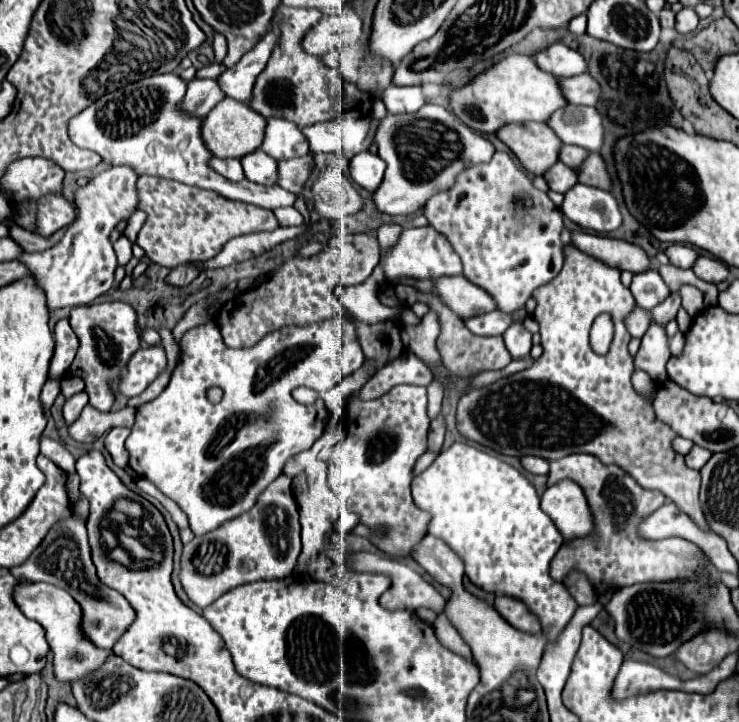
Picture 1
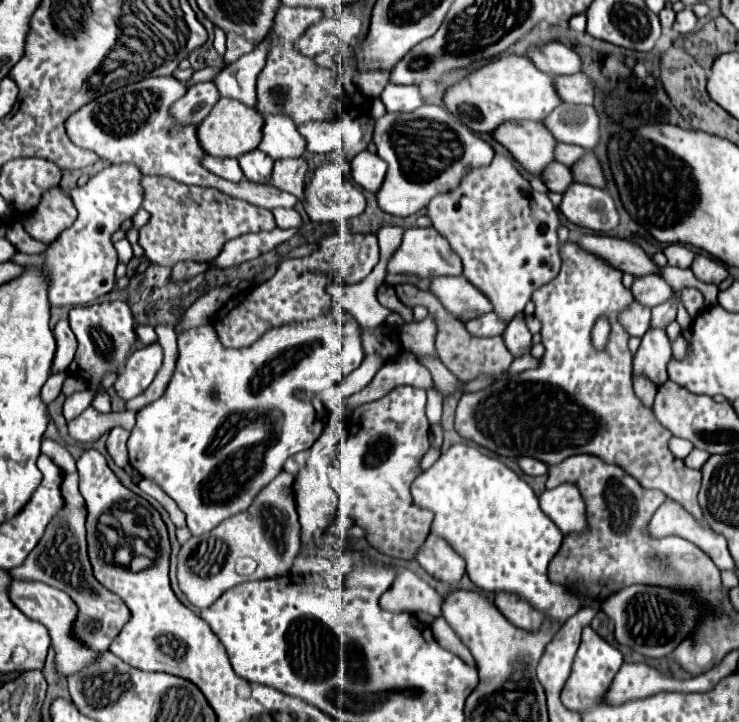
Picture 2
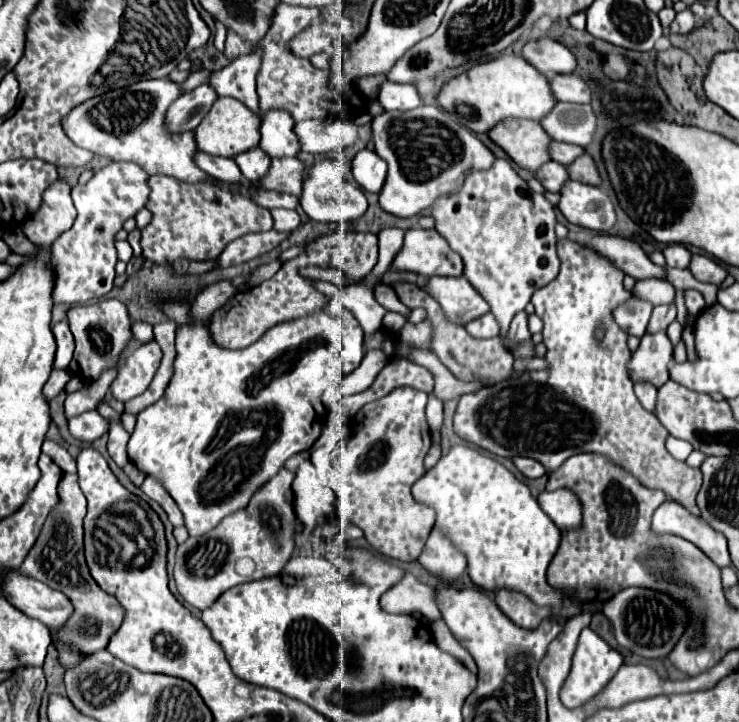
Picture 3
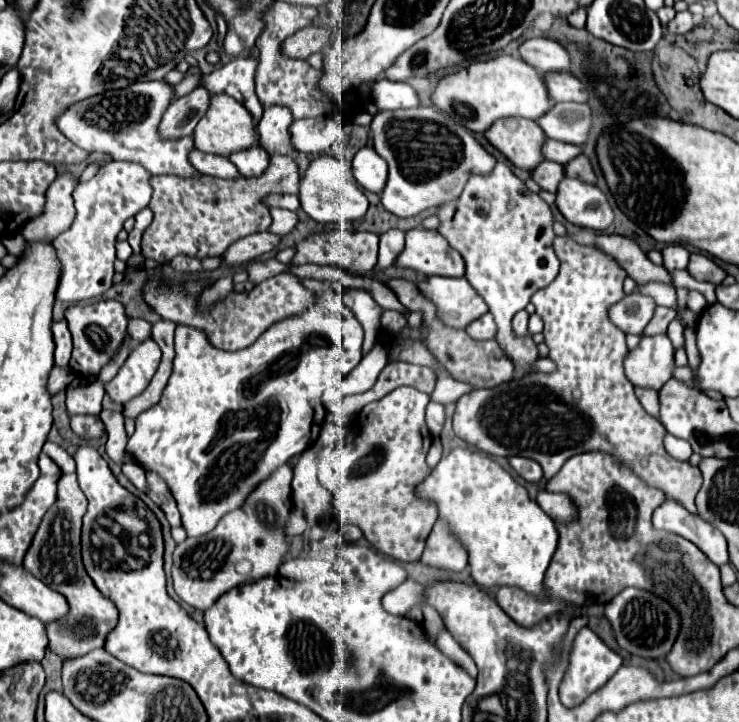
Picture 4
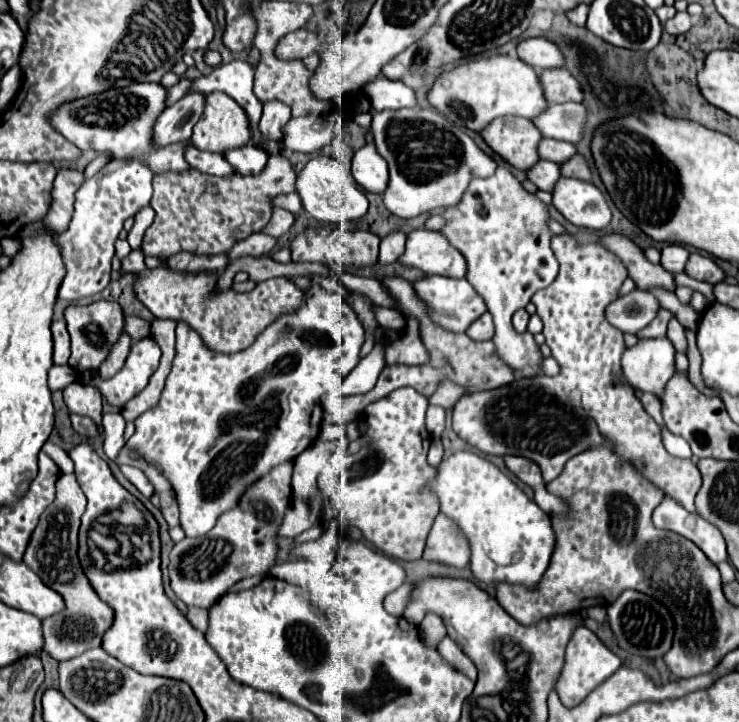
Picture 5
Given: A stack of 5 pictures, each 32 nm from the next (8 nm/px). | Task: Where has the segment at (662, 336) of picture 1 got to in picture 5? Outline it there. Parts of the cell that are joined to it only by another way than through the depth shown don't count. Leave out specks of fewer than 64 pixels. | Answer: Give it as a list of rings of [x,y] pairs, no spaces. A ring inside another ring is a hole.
[[[652,338],[652,340],[638,340],[636,346],[626,348],[622,354],[622,372],[626,376],[626,380],[642,392],[650,392],[658,398],[662,398],[666,382],[676,374],[676,366],[674,366],[674,346],[668,338]]]

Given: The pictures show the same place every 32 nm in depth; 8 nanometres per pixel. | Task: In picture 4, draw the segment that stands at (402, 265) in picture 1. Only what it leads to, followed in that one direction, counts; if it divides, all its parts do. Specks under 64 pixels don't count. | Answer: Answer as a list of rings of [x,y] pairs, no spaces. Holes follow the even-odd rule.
[[[414,228],[406,232],[406,248],[396,264],[426,276],[464,276],[464,258],[436,230]]]

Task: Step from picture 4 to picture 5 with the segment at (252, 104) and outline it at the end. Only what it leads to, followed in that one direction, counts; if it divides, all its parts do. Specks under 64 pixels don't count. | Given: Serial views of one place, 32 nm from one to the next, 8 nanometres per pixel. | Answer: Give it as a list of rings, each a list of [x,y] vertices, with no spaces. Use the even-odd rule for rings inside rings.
[[[234,60],[224,66],[216,66],[210,76],[200,76],[192,82],[188,94],[192,92],[224,92],[234,98],[248,116],[250,122],[250,144],[260,146],[268,154],[280,154],[280,146],[272,140],[266,140],[258,130],[260,120],[260,100],[252,92],[254,84],[254,66],[242,60]]]

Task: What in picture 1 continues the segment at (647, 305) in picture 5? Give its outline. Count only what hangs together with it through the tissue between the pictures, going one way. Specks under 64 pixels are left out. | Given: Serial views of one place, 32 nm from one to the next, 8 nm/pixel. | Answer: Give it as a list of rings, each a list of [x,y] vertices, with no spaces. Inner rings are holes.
[[[634,306],[636,310],[632,310],[626,318],[624,318],[624,324],[628,328],[628,332],[634,336],[634,338],[642,338],[644,332],[648,330],[648,324],[650,324],[650,312],[640,308],[640,306]]]

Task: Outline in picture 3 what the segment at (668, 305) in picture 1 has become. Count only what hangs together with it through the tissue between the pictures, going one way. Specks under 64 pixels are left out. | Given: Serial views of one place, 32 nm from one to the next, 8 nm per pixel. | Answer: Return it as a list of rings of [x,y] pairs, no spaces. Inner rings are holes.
[[[670,304],[670,306],[656,306],[654,312],[652,312],[652,318],[650,318],[650,324],[646,328],[646,332],[664,332],[668,328],[668,324],[676,320],[676,306]]]

